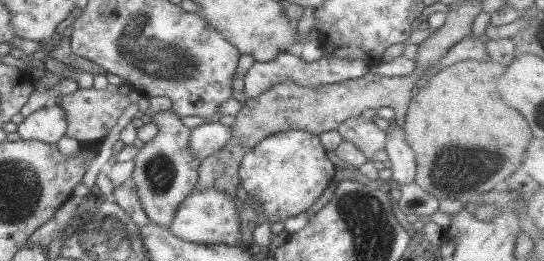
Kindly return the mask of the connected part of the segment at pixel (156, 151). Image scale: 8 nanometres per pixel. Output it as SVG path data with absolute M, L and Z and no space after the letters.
M158 112L150 116L156 124L156 134L148 143L138 144L138 153L132 163L131 180L136 187L138 201L151 223L168 227L173 213L181 201L196 185L200 160L188 151L190 130L172 112Z

